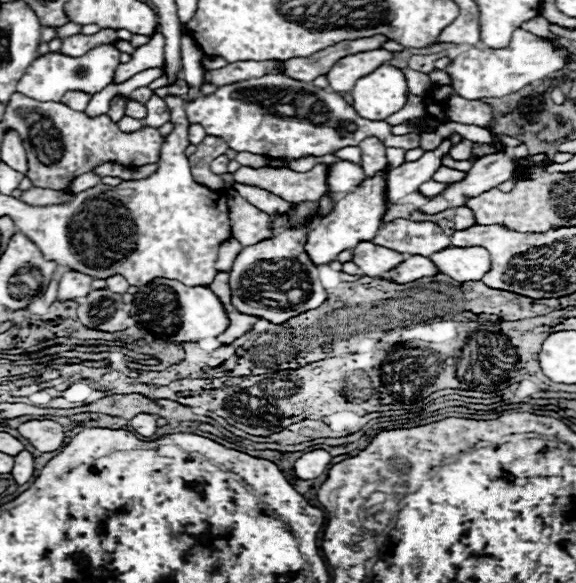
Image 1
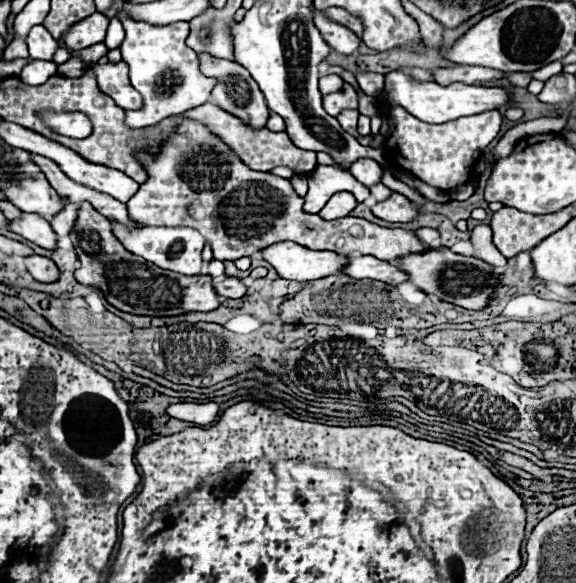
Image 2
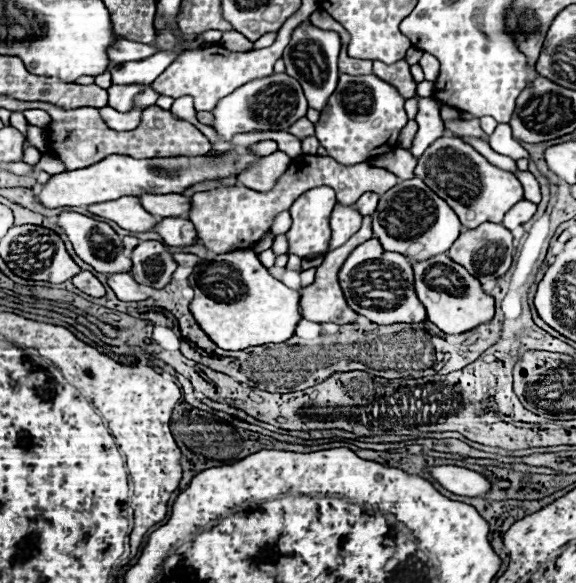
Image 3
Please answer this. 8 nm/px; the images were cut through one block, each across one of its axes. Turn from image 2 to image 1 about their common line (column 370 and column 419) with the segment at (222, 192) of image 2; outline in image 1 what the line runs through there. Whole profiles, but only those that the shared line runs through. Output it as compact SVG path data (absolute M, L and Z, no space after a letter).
M392 220L384 224L376 236L372 238L374 244L396 250L400 254L412 256L426 256L450 248L450 236L442 232L440 226L434 222L410 222L410 220Z

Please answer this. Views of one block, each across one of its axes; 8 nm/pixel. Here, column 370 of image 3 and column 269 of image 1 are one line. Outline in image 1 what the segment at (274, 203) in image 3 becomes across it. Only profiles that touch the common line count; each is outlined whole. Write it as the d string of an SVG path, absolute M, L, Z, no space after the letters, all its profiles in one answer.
M318 164L308 172L294 172L272 166L264 166L264 168L240 166L232 176L240 184L258 186L288 202L318 200L328 190L324 164Z

